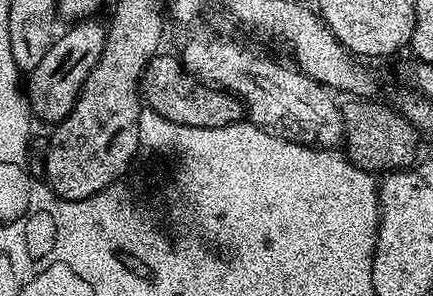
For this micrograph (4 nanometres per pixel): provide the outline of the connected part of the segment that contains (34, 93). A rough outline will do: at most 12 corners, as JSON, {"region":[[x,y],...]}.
{"region":[[79,20],[26,75],[38,121],[73,112],[105,48],[107,27]]}

